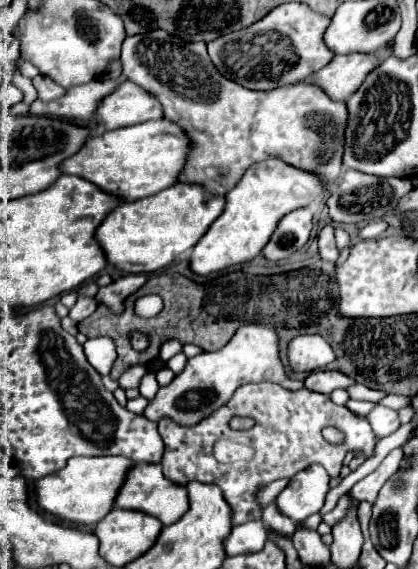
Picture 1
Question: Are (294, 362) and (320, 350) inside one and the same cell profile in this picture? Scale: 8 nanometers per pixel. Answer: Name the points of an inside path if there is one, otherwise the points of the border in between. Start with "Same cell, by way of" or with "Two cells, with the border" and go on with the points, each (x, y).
Same cell, by way of (305, 352)

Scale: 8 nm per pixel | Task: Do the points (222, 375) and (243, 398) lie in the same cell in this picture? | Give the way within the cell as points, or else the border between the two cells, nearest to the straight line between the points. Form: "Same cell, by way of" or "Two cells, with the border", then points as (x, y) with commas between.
Two cells, with the border (195, 426), (203, 418), (210, 416), (215, 410), (227, 404), (233, 397), (233, 394), (245, 384), (274, 382), (287, 390), (297, 390)

